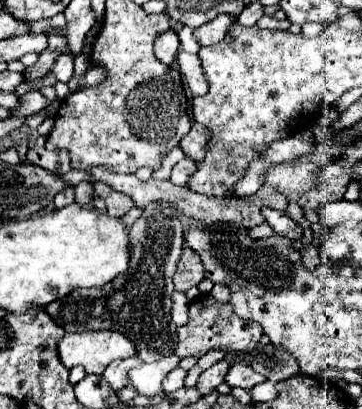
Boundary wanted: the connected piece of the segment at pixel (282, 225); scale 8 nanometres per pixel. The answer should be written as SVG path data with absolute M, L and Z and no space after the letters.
M263 207L261 209L265 221L271 225L271 229L277 233L277 235L283 235L283 237L289 237L289 239L301 239L303 235L303 229L299 227L299 223L295 223L293 219L289 219L283 211L277 211L277 209L271 209L271 207Z

